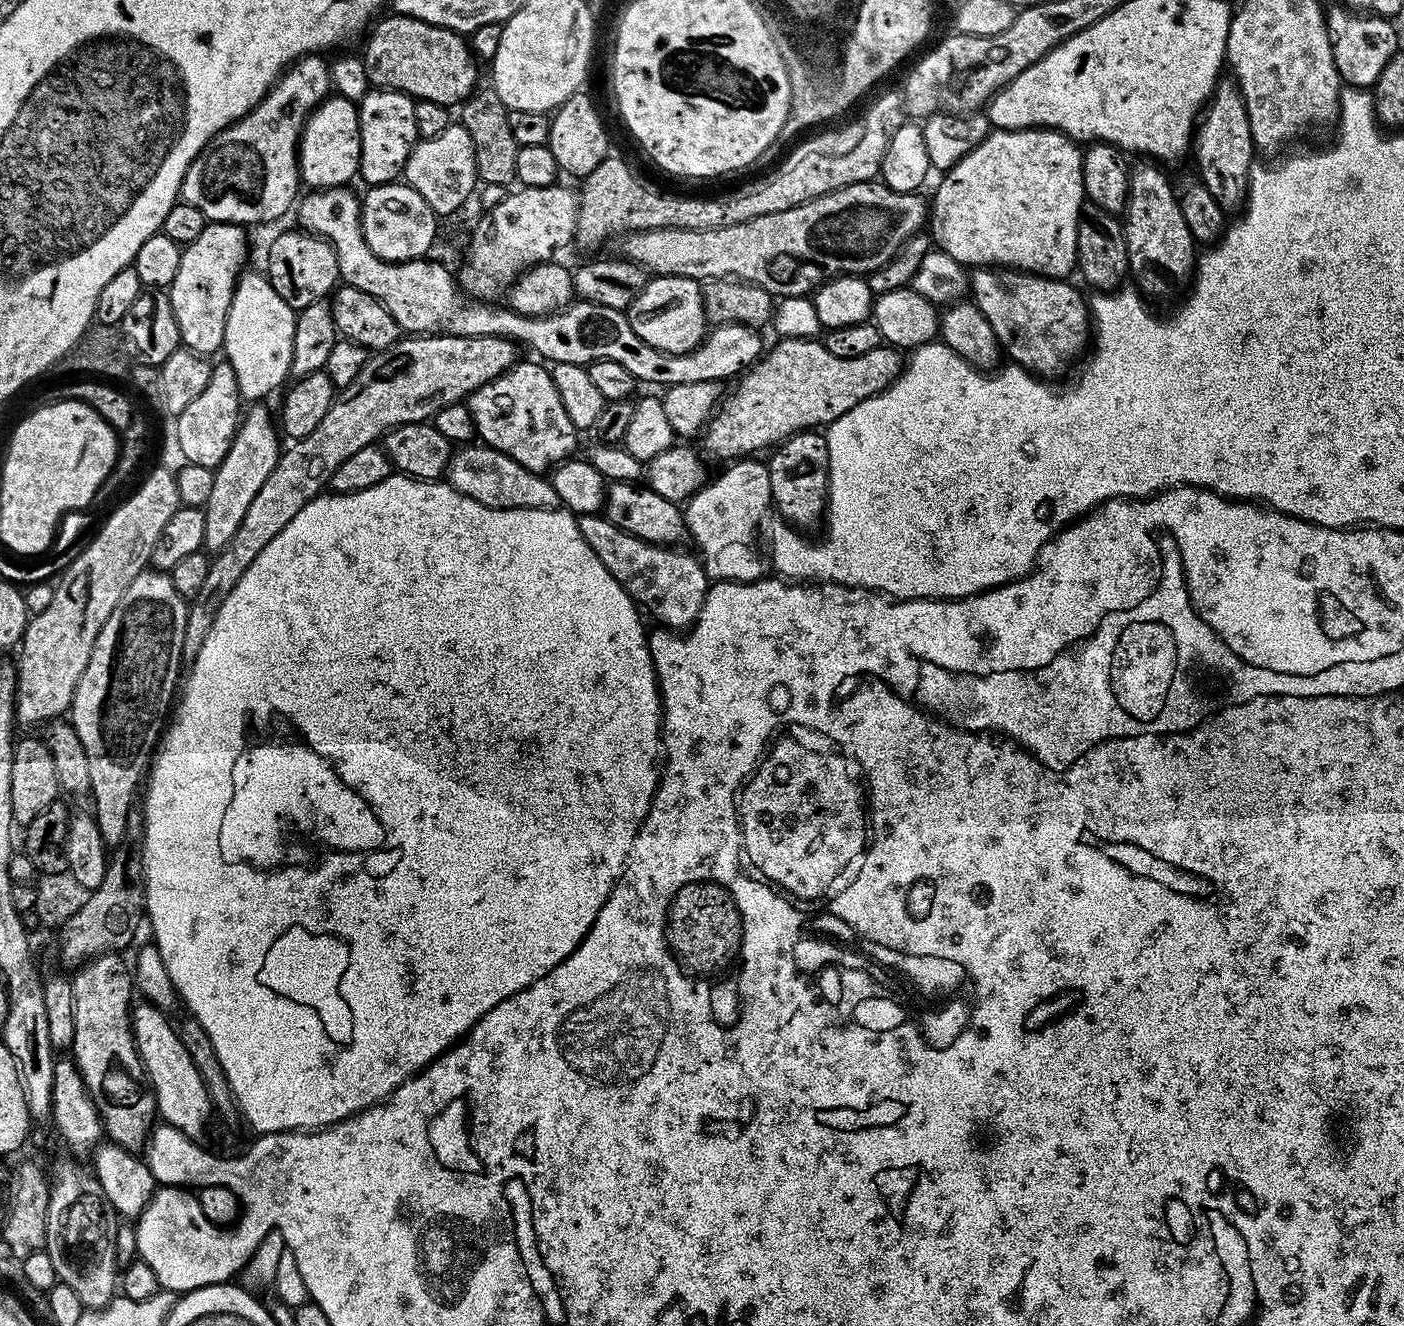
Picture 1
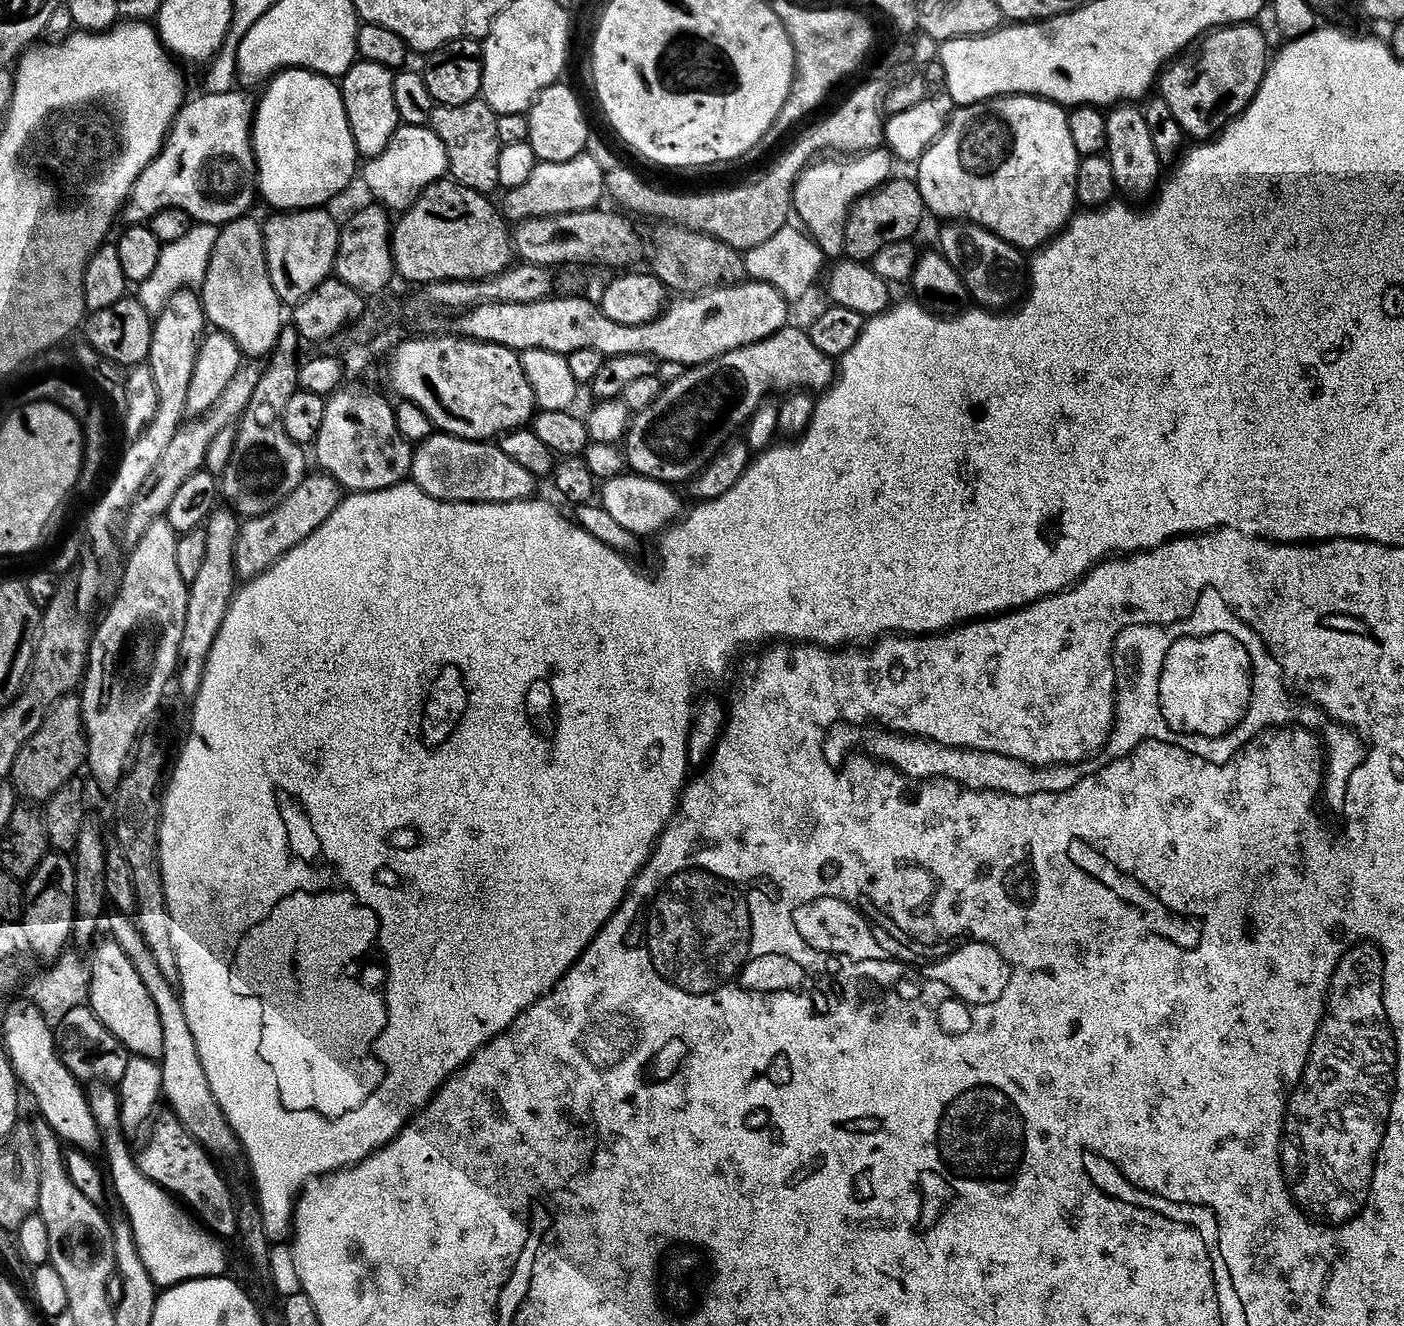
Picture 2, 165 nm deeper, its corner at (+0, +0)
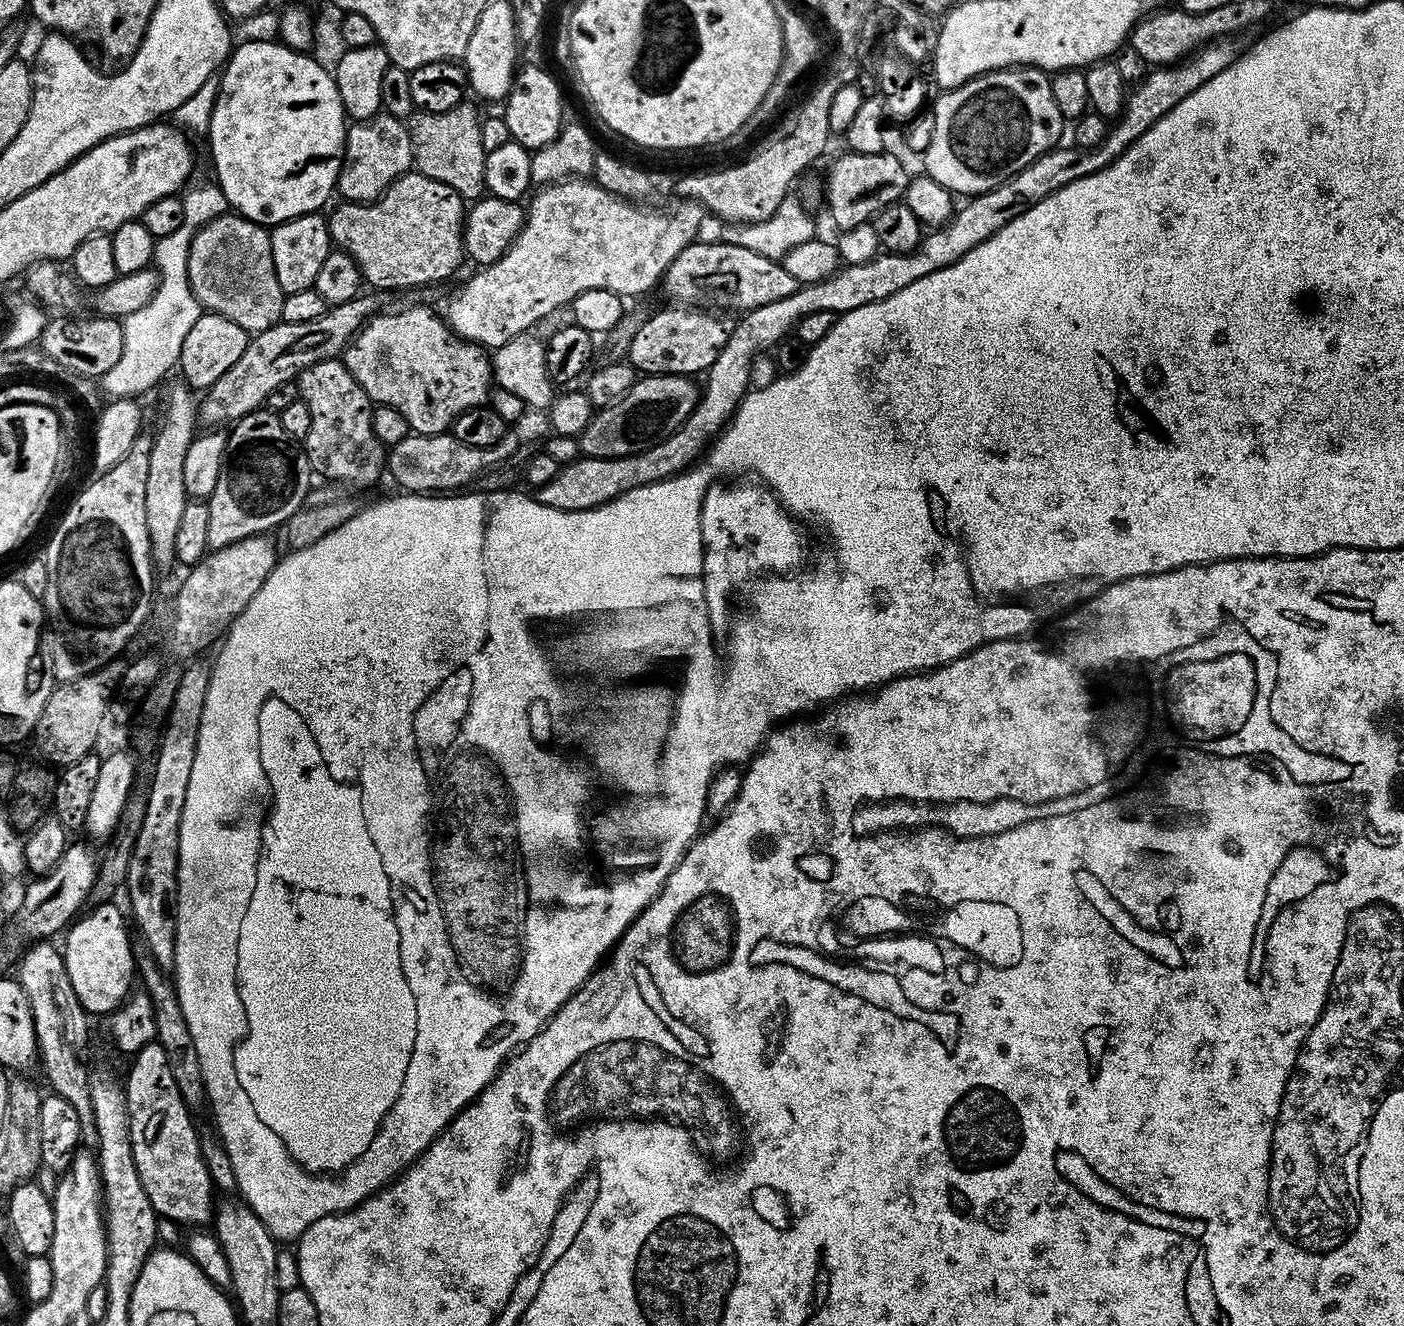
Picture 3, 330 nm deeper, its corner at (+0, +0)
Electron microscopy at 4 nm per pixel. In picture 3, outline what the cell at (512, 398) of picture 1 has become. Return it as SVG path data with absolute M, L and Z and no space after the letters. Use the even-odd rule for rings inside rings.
M412 304L397 312L381 310L365 323L342 353L346 370L366 390L373 405L394 406L406 418L409 429L417 436L438 436L447 433L452 423L471 408L489 403L494 387L492 361L481 345L472 344L457 336L443 319L440 320L424 304Z

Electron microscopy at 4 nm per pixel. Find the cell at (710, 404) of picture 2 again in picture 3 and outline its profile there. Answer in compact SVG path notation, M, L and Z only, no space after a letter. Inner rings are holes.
M641 375L629 383L627 390L605 408L593 411L586 430L582 430L578 443L583 455L590 458L622 458L645 452L674 435L696 408L702 392L695 379L687 376Z

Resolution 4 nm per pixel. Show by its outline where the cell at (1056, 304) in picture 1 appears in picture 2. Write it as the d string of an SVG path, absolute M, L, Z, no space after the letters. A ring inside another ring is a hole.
M948 222L940 232L938 251L944 255L946 262L954 266L964 279L964 291L972 296L977 305L989 310L1004 310L1015 305L1022 296L1022 273L1026 268L1026 260L1021 249L998 238L989 228L981 224L967 222Z

